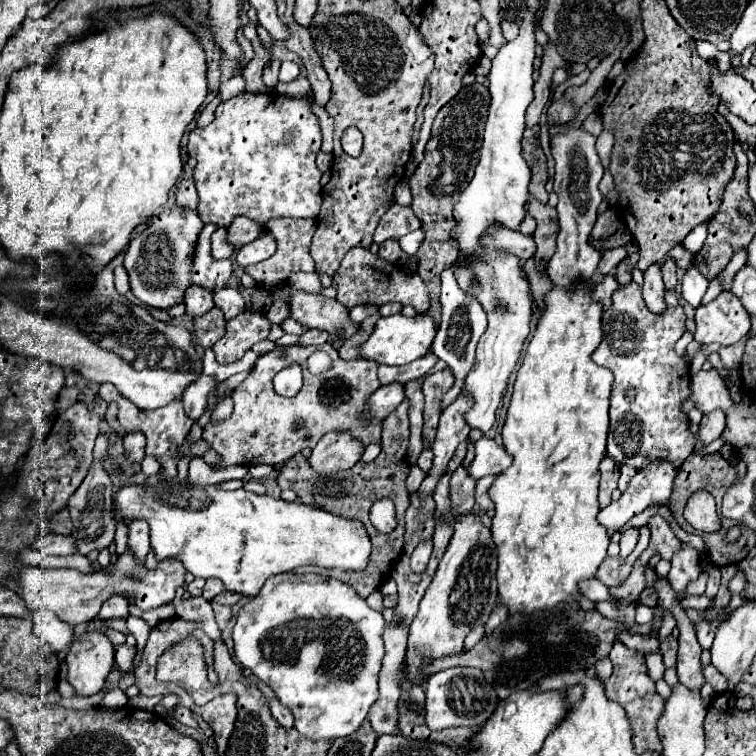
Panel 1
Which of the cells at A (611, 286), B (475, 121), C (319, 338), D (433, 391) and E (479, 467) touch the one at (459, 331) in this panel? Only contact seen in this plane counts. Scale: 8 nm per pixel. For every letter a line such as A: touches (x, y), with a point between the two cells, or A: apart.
A: apart
B: touches (439, 293)
C: apart
D: touches (449, 390)
E: apart

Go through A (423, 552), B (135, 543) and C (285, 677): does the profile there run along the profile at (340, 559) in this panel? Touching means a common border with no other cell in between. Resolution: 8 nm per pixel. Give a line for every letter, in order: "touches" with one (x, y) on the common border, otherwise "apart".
A: apart
B: touches (147, 527)
C: touches (270, 577)

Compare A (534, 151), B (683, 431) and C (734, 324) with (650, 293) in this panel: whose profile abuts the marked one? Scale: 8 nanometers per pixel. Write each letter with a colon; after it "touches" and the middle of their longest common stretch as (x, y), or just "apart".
A: apart
B: touches (647, 306)
C: apart

